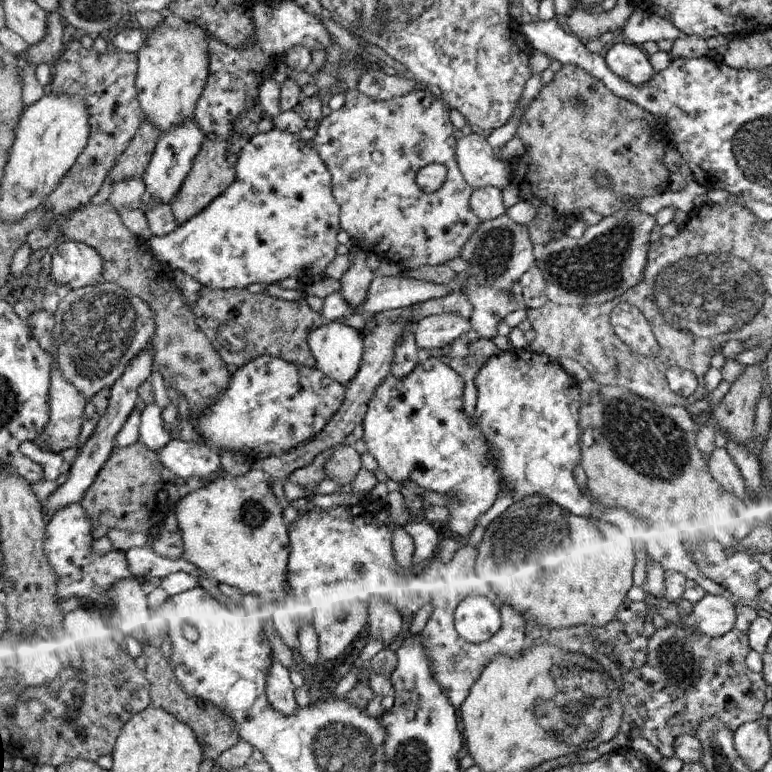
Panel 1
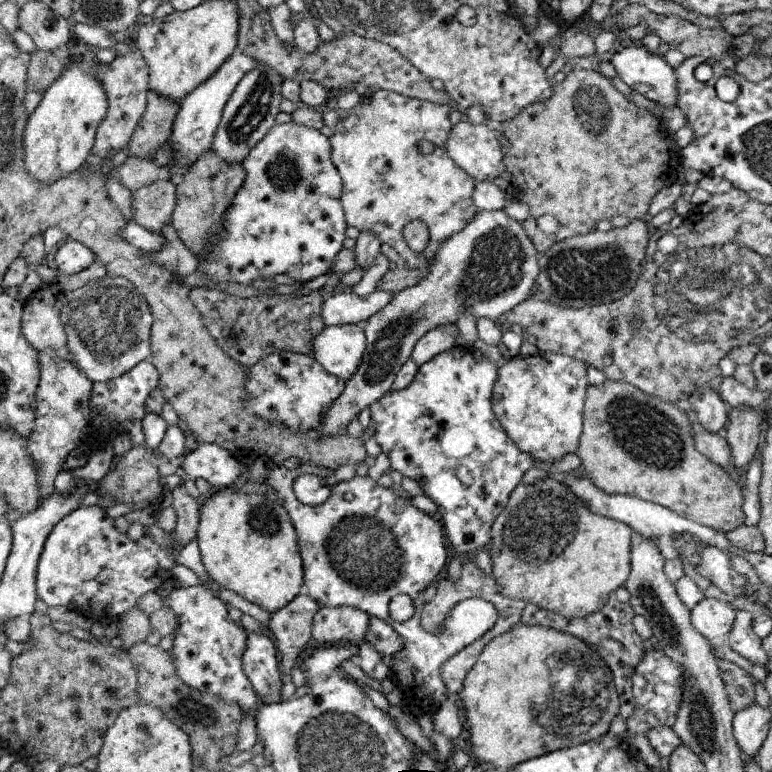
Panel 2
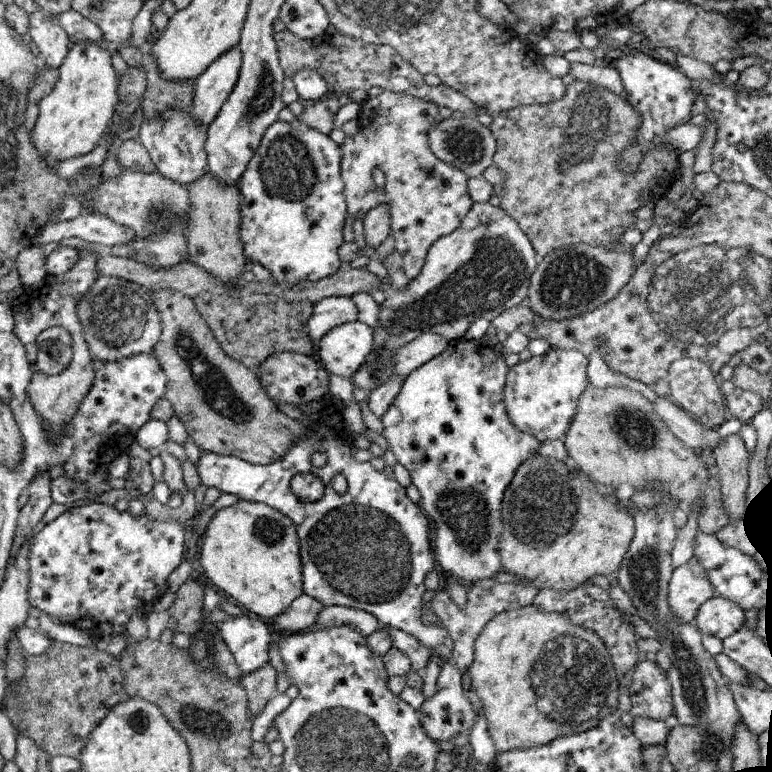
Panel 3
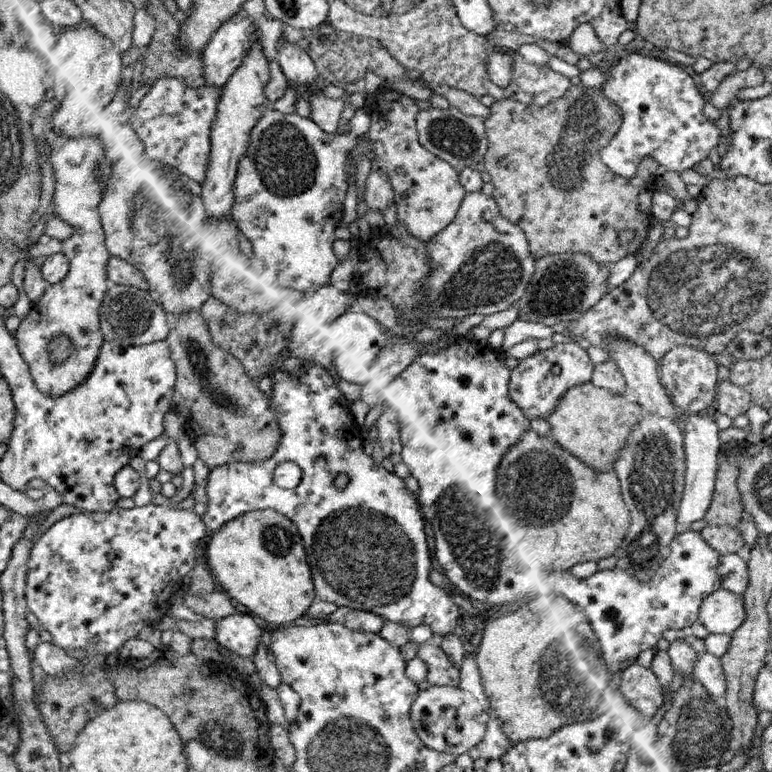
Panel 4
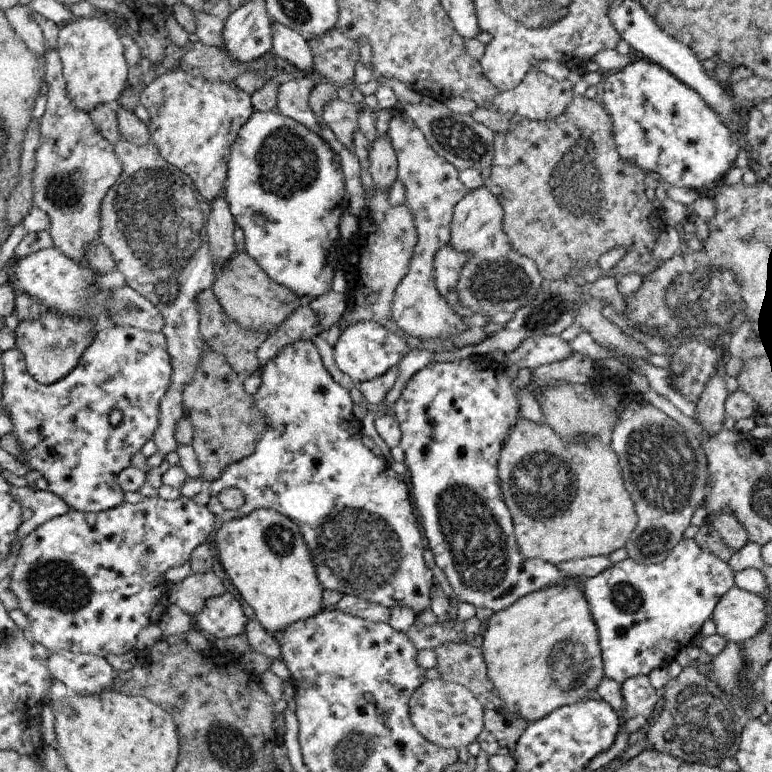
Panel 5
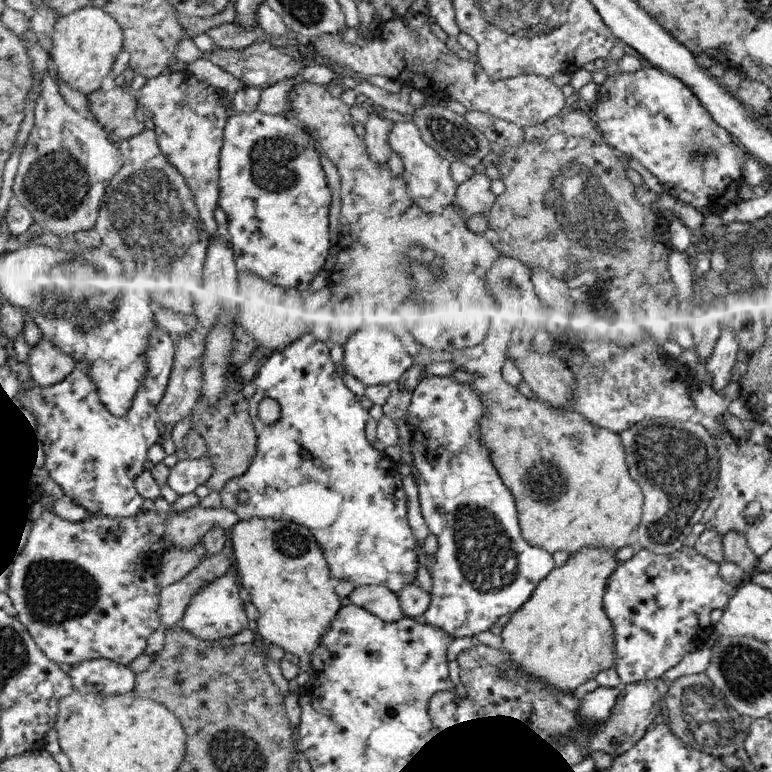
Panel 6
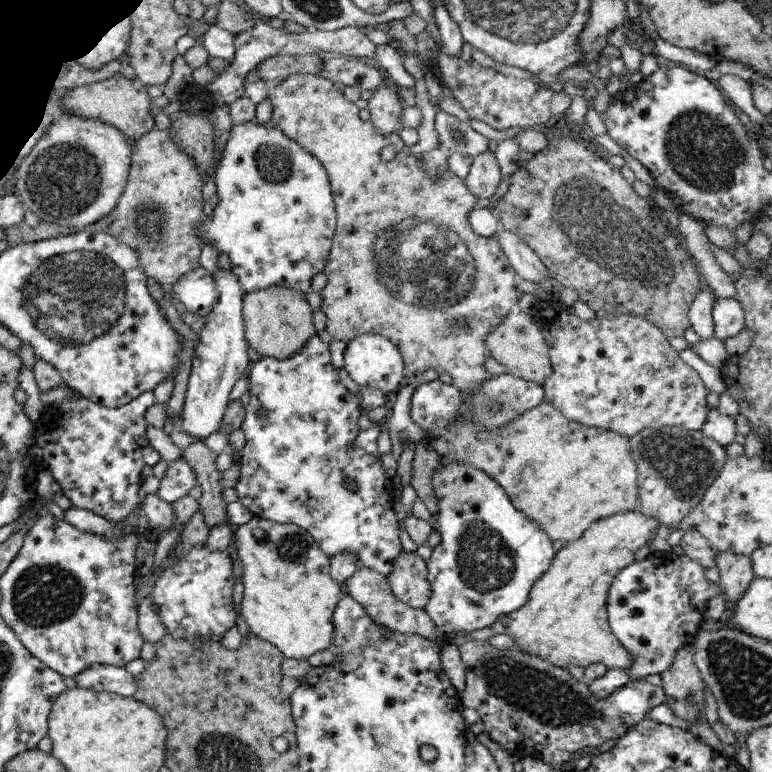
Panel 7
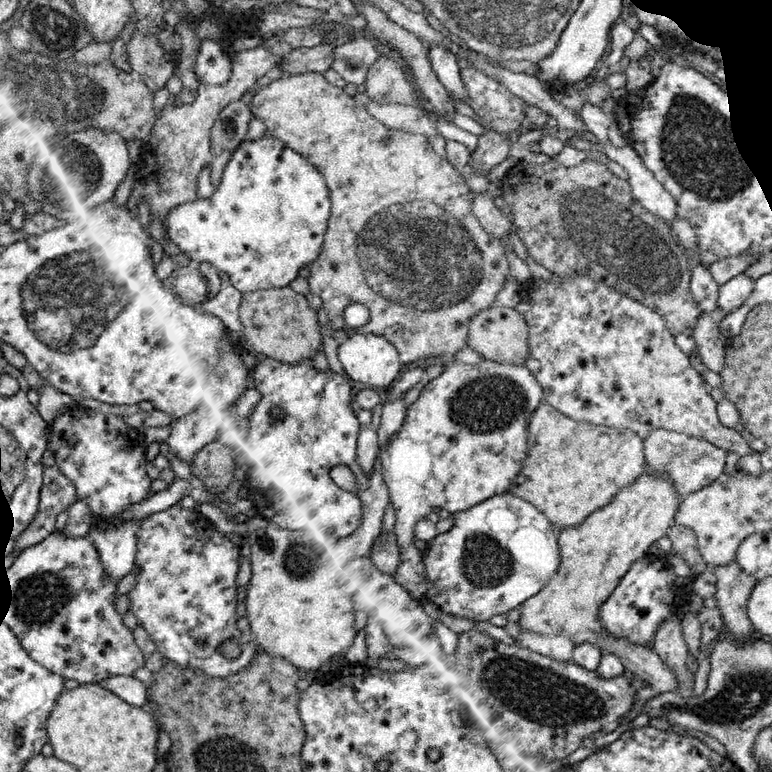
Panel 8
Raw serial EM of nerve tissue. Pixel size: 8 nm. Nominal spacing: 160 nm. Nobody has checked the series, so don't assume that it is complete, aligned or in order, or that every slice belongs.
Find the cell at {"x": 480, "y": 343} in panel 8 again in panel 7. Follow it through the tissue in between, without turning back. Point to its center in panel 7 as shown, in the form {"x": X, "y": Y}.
{"x": 518, "y": 343}

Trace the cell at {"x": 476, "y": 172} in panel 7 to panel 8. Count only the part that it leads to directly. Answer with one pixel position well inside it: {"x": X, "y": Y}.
{"x": 492, "y": 148}

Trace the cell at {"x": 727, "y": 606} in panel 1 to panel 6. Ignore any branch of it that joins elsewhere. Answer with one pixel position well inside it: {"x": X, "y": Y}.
{"x": 754, "y": 611}

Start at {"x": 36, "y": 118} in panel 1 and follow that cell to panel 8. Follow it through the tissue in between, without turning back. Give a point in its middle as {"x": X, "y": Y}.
{"x": 104, "y": 8}

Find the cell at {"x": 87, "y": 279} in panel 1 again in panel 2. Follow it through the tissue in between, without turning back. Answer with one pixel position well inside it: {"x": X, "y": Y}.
{"x": 73, "y": 258}

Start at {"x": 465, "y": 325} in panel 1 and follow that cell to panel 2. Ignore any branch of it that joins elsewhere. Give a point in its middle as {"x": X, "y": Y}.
{"x": 442, "y": 339}

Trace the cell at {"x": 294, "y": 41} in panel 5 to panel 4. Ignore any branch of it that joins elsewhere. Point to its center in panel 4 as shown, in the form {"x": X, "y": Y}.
{"x": 300, "y": 69}

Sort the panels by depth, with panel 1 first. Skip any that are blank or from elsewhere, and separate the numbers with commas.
1, 2, 3, 4, 5, 6, 7, 8

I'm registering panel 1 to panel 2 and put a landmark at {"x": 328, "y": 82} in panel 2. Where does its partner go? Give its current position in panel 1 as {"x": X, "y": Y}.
{"x": 322, "y": 83}

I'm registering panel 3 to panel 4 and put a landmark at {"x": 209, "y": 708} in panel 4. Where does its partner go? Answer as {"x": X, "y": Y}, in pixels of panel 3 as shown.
{"x": 205, "y": 703}

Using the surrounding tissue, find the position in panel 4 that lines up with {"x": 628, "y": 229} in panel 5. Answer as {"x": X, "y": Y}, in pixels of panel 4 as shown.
{"x": 624, "y": 224}

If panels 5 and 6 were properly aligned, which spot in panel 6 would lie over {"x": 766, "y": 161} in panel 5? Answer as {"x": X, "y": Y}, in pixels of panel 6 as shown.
{"x": 761, "y": 161}

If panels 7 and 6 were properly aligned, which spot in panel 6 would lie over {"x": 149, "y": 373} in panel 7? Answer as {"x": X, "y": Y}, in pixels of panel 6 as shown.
{"x": 154, "y": 373}

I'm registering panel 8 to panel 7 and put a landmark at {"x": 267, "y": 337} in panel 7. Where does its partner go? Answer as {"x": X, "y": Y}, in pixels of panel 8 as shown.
{"x": 264, "y": 334}

